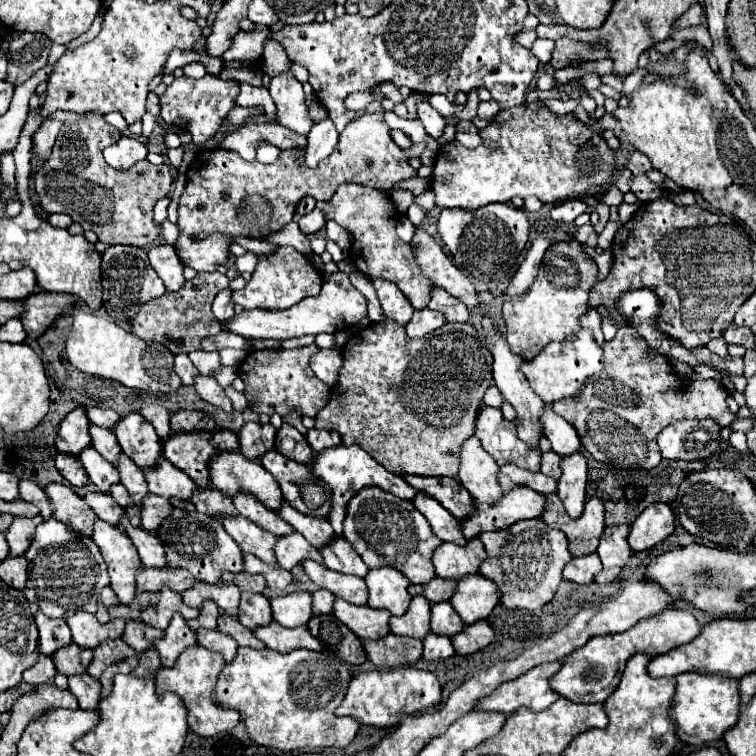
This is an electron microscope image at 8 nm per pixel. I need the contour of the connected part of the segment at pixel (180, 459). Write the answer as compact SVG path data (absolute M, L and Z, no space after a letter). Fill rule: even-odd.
M233 431L173 433L161 441L163 457L187 473L195 485L209 483L209 459L221 449L237 449L239 441Z

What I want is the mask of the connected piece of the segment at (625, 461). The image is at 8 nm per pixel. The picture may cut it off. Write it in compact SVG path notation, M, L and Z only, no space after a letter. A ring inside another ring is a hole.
M621 327L615 339L607 341L603 349L607 357L603 377L589 379L577 395L553 403L553 411L577 429L581 445L597 461L619 469L653 469L661 463L657 435L667 425L683 419L711 417L721 427L727 427L735 419L735 413L725 403L725 391L721 391L717 381L679 379L669 361L653 353L633 327Z

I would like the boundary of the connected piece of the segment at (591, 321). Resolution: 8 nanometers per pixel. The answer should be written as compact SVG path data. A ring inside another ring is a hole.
M589 309L589 311L581 317L581 325L593 329L593 335L595 335L595 339L599 341L599 345L605 341L605 339L603 339L603 333L601 333L601 315L599 315L595 309Z

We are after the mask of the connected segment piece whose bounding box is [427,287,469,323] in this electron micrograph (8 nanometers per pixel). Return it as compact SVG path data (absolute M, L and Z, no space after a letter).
M433 287L431 289L431 299L429 299L427 307L433 309L433 311L443 313L449 323L465 323L465 321L469 321L467 307L457 297L445 293L439 287Z

